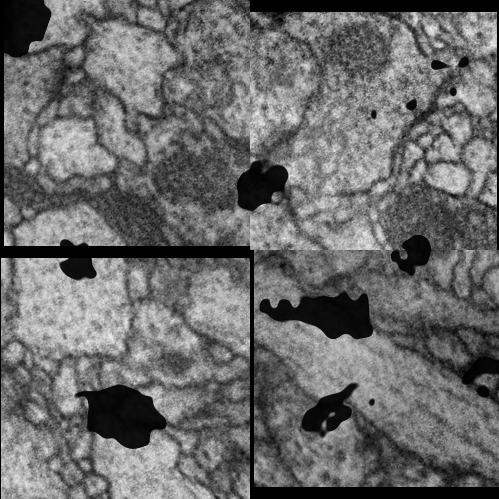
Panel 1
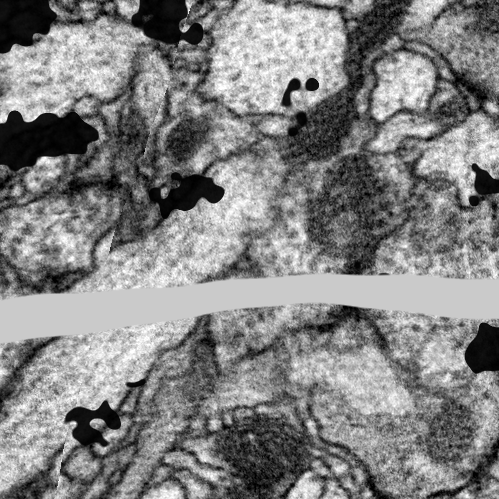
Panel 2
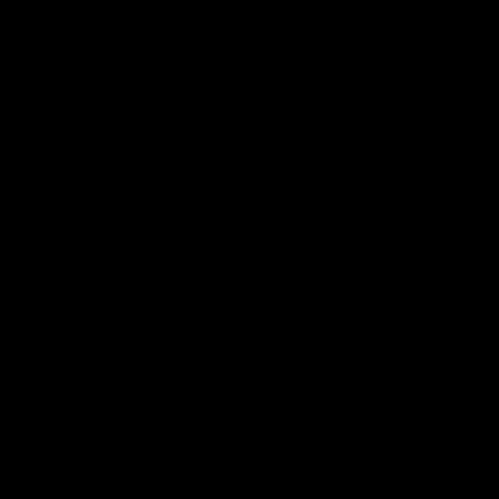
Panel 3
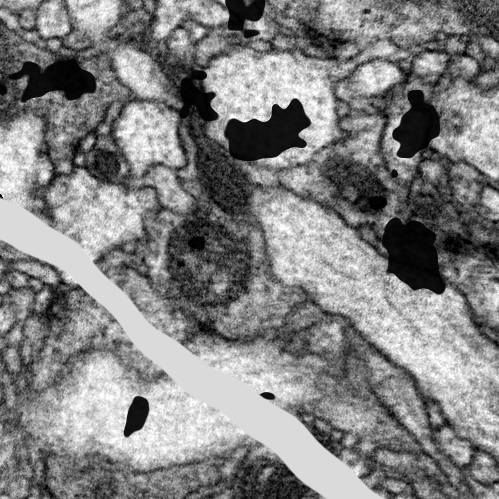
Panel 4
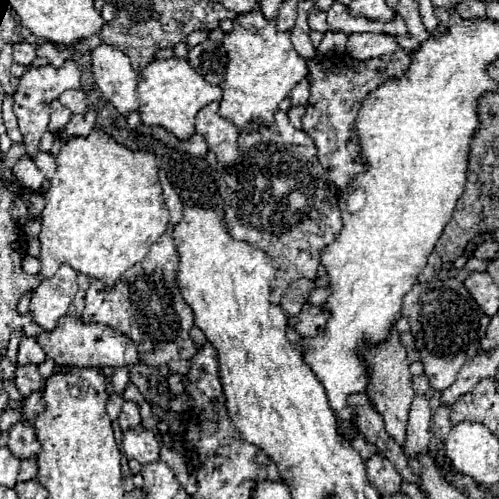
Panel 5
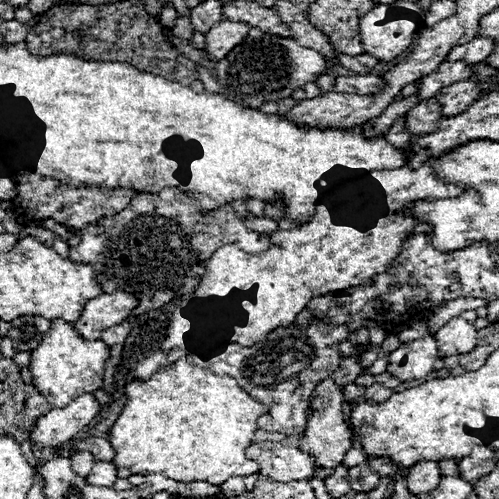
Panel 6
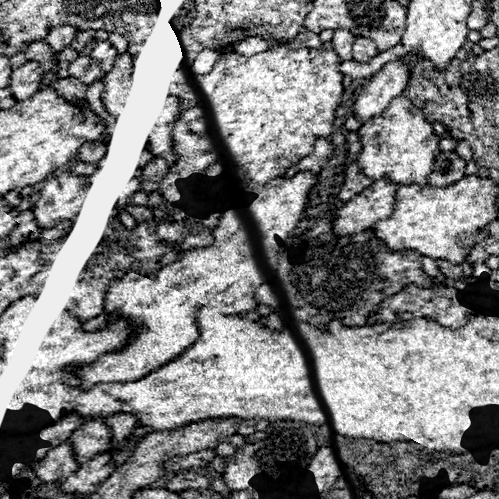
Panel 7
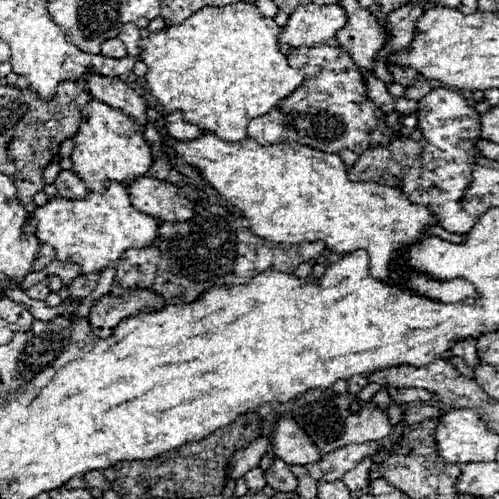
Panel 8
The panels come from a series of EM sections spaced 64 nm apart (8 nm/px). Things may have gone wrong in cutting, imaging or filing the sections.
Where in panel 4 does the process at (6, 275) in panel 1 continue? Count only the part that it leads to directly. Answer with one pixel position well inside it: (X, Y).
(216, 43)

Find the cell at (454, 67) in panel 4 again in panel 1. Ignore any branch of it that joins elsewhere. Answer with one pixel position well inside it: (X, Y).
(96, 485)

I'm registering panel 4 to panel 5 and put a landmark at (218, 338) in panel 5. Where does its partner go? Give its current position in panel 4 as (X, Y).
(365, 251)

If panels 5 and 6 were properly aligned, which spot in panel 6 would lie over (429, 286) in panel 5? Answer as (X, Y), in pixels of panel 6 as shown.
(228, 90)

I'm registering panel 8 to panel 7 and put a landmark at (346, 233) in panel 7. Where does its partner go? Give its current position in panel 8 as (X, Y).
(180, 212)

